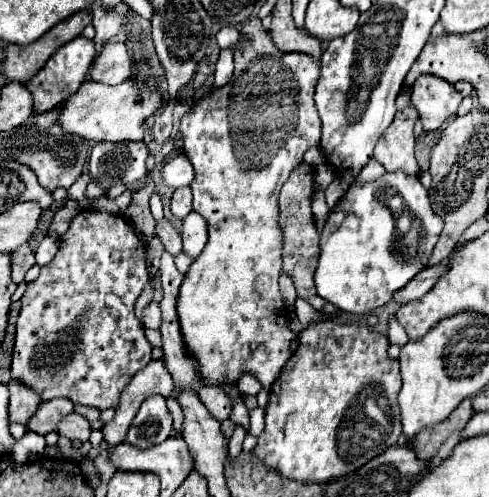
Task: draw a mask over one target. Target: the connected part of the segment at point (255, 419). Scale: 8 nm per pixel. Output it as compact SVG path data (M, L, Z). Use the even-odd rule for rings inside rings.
M257 406L255 409L249 411L250 415L250 428L248 431L249 435L258 437L262 427L264 427L264 410Z

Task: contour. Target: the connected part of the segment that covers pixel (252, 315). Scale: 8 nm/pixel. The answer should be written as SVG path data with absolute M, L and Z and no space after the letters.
M250 17L248 21L244 21L244 25L240 27L242 35L250 35L250 43L240 47L234 53L234 75L230 77L230 81L222 87L212 87L180 121L180 133L184 139L184 155L190 159L192 167L194 167L194 181L192 181L192 193L194 193L194 211L200 213L206 223L208 223L208 243L204 247L204 251L196 257L196 261L190 265L182 287L180 287L180 295L178 295L178 315L180 315L180 327L184 331L184 337L188 339L188 351L192 351L192 355L200 361L200 371L204 375L204 383L206 385L220 385L226 381L238 381L242 375L250 373L254 375L264 389L270 389L270 385L274 383L276 375L280 375L284 363L290 359L290 343L296 337L290 327L288 327L288 317L286 317L286 309L278 291L278 275L282 269L282 231L278 227L278 193L282 189L282 185L286 183L288 175L304 161L304 153L312 147L318 147L320 143L320 117L316 115L316 107L312 103L312 91L316 87L316 79L320 73L320 63L310 59L304 53L282 53L270 37L270 31L266 31L260 23L258 17Z

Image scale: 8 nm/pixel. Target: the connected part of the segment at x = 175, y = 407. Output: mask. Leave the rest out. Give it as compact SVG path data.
M168 397L168 409L172 411L172 417L174 417L174 430L180 433L182 431L184 415L182 415L180 405L176 401L172 401L172 397Z

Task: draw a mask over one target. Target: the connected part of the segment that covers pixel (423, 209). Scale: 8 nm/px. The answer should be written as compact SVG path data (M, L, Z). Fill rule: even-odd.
M386 173L374 183L362 187L350 187L346 195L332 209L326 229L320 237L320 263L314 275L316 291L328 303L348 313L370 313L390 301L392 293L402 289L422 267L426 267L428 255L436 245L442 231L442 219L432 213L428 193L418 177L398 173ZM400 195L412 221L420 221L423 235L416 255L398 253L396 245L400 237L396 233L394 211L390 209L390 197Z

